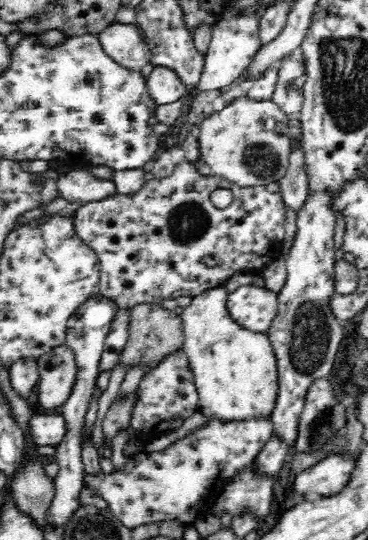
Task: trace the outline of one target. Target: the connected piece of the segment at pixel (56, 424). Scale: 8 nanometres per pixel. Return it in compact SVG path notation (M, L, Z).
M35 407L29 420L29 435L36 446L56 446L65 436L65 419L58 411L42 411Z

